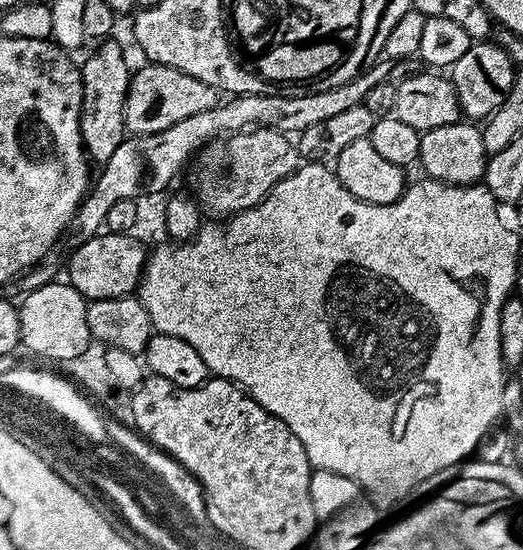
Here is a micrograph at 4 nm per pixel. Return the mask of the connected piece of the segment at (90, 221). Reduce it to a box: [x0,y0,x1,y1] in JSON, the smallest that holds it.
[71,64,391,241]

